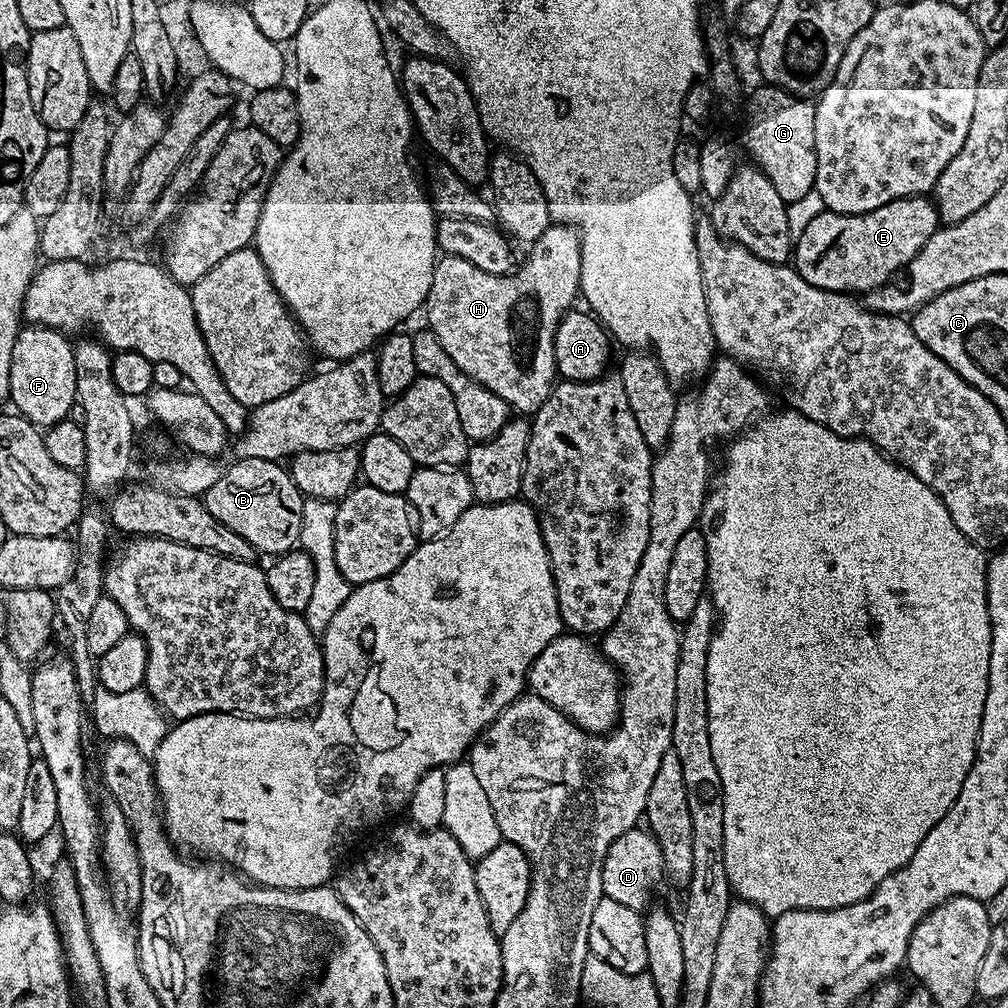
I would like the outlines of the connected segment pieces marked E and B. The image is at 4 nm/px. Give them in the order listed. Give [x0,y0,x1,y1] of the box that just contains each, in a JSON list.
[[794,195,941,294],[204,458,306,558]]

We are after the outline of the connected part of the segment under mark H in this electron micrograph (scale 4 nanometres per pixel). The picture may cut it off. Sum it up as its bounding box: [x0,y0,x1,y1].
[426,222,582,414]

